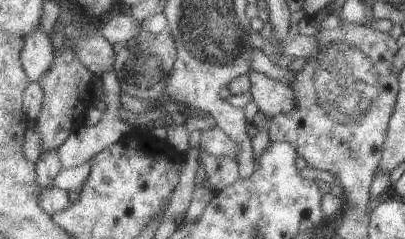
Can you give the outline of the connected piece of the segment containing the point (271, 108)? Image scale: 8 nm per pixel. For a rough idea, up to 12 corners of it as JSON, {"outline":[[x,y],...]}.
{"outline":[[251,70],[252,99],[268,119],[298,105],[286,83]]}

